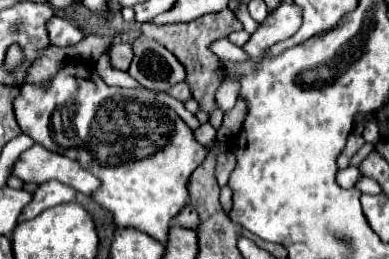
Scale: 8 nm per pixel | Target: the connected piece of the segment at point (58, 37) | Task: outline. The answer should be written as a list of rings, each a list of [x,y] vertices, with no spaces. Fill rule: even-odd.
[[[61,16],[51,18],[47,30],[49,30],[49,40],[55,46],[73,46],[85,38],[85,34],[75,24],[71,24],[67,18]]]

